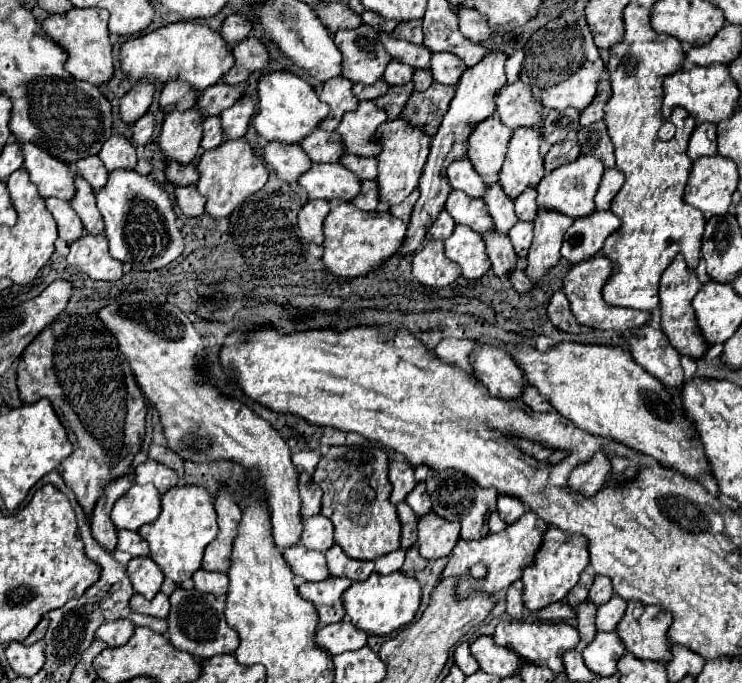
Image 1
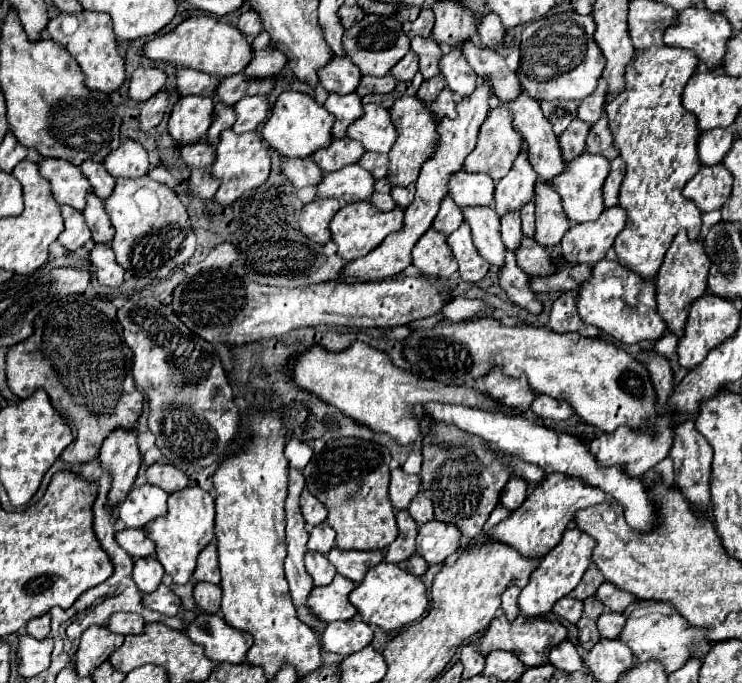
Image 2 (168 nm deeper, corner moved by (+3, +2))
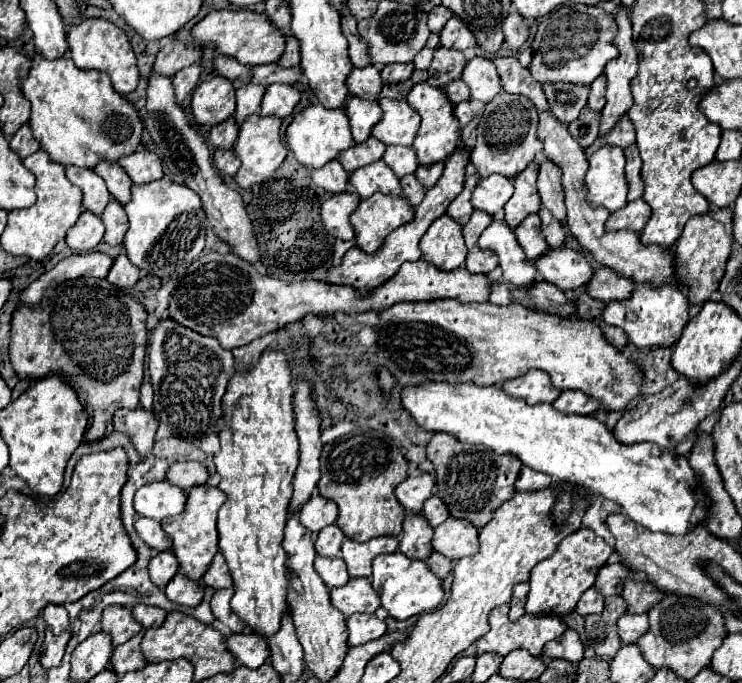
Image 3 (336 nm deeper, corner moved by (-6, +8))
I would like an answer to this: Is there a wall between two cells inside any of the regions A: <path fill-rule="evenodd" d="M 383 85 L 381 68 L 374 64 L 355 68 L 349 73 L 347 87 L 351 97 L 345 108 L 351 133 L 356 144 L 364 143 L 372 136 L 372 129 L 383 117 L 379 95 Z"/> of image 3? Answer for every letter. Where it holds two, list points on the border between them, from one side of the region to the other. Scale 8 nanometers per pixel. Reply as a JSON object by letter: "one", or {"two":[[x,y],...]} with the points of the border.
{"A":{"two":[[351,96],[365,100],[378,102]]}}

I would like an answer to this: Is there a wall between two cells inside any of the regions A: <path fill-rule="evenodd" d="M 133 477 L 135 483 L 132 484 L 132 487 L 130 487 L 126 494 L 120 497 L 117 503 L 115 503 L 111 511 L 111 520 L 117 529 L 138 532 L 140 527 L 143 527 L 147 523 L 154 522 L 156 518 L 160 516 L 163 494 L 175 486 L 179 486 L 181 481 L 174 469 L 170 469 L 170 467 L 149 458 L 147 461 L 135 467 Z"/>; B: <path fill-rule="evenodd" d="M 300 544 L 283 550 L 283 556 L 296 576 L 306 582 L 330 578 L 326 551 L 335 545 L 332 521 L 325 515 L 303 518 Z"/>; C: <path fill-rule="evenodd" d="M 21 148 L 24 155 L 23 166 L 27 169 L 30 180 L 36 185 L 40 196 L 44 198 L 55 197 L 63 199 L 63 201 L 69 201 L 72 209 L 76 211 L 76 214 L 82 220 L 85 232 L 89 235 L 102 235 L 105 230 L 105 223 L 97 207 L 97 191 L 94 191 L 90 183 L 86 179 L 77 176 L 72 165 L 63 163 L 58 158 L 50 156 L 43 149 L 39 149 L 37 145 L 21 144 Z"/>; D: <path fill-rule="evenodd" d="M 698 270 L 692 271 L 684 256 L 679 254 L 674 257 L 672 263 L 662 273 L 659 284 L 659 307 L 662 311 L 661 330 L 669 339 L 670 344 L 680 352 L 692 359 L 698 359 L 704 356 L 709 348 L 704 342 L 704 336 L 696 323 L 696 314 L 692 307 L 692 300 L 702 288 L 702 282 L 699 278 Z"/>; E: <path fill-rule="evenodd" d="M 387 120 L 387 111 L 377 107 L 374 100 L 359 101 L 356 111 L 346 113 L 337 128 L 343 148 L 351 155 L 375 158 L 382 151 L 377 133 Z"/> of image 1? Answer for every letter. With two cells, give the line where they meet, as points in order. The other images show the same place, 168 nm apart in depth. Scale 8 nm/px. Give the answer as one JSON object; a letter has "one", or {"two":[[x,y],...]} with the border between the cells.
{"A":{"two":[[135,482],[139,484],[150,482],[162,494]]},"B":{"two":[[300,544],[319,550],[324,554]]},"C":{"two":[[76,175],[74,178],[75,193],[72,202]]},"D":"one","E":"one"}

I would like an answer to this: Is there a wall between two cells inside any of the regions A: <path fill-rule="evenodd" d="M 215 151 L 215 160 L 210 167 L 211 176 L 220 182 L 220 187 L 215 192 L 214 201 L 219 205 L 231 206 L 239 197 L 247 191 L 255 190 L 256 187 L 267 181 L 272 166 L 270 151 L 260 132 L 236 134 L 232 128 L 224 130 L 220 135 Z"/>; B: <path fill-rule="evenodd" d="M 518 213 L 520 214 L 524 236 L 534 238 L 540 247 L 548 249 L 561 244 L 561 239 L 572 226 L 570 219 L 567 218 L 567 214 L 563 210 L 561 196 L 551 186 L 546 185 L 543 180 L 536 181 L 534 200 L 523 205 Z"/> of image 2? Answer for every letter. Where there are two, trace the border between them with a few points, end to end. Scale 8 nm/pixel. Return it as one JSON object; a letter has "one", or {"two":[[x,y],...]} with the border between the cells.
{"A":"one","B":{"two":[[533,201],[535,218],[534,237]]}}

